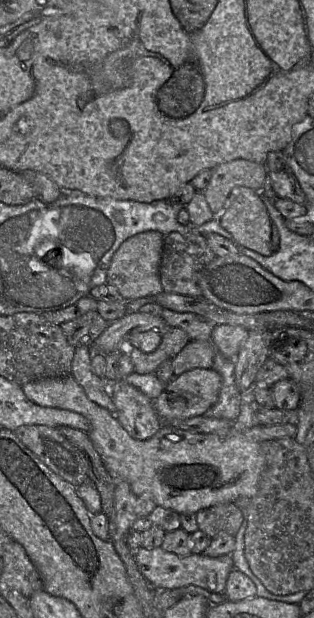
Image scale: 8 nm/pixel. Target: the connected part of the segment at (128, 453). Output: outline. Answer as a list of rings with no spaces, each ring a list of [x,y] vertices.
[[[72,376],[39,379],[22,385],[22,388],[26,396],[40,406],[69,410],[86,417],[91,423],[89,436],[108,474],[116,482],[128,482],[134,494],[152,499],[157,506],[178,514],[196,514],[218,504],[235,502],[240,497],[252,499],[258,493],[258,482],[266,460],[261,443],[244,436],[246,429],[258,424],[251,409],[251,398],[245,399],[233,429],[227,434],[195,433],[163,425],[151,438],[138,440],[129,435],[115,414],[91,401]]]

